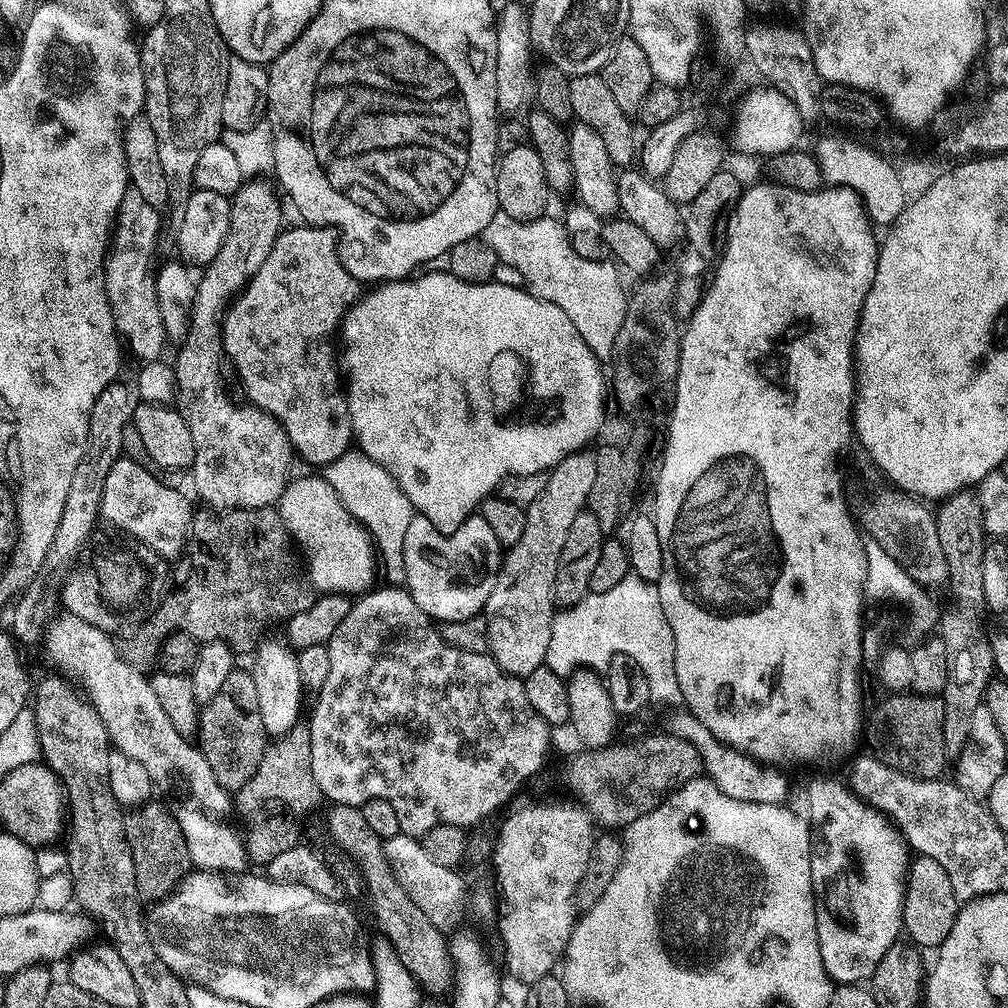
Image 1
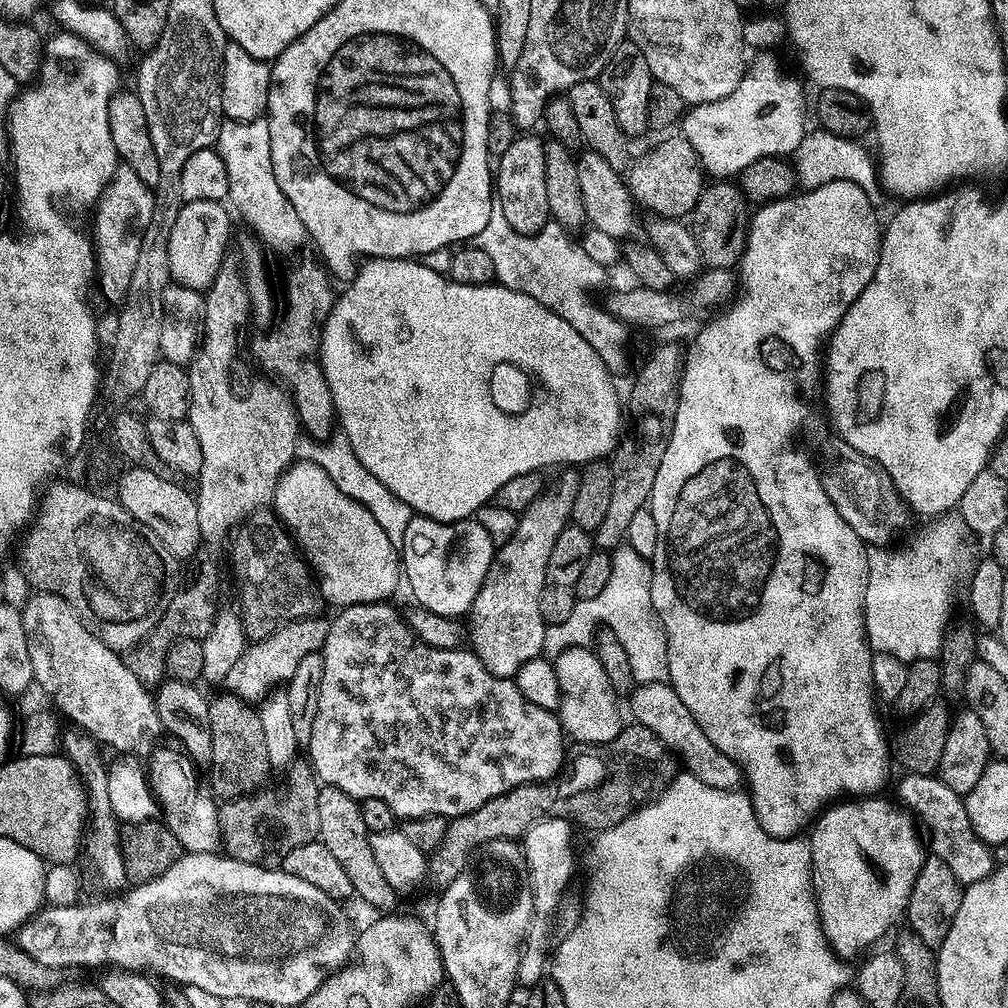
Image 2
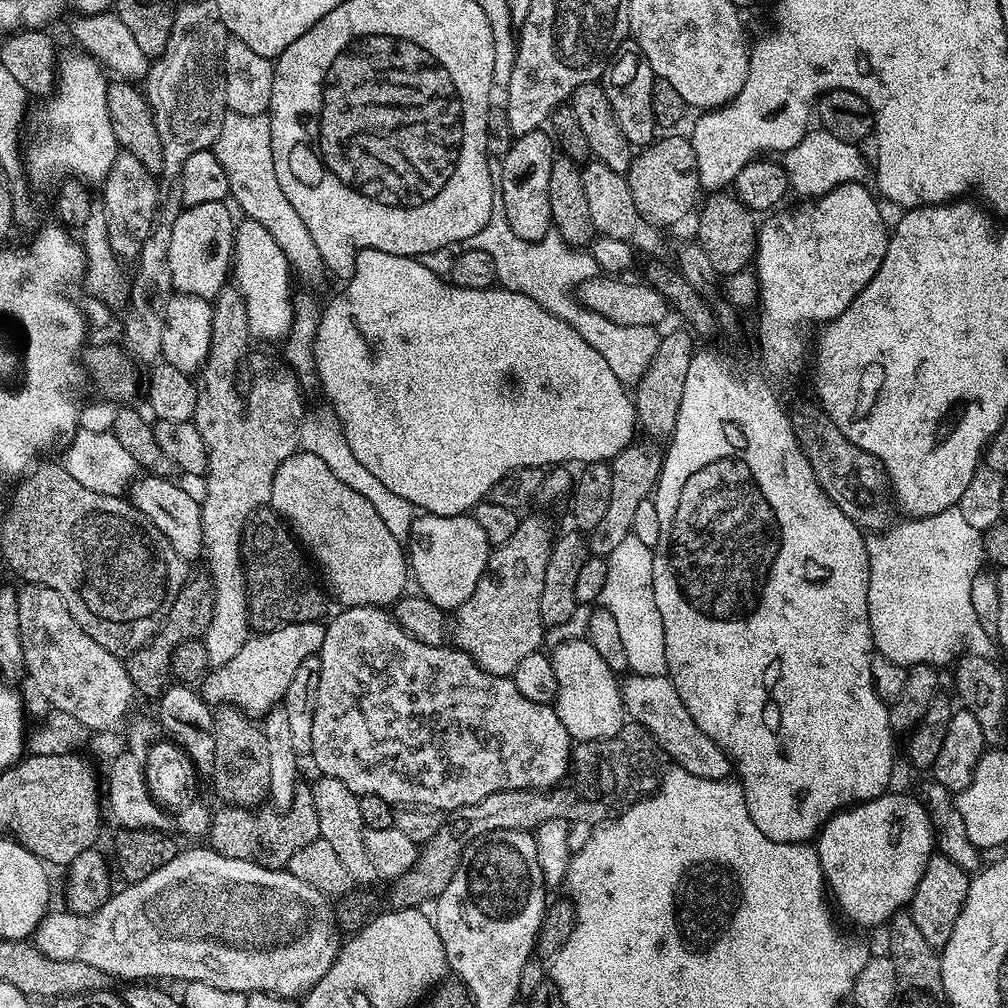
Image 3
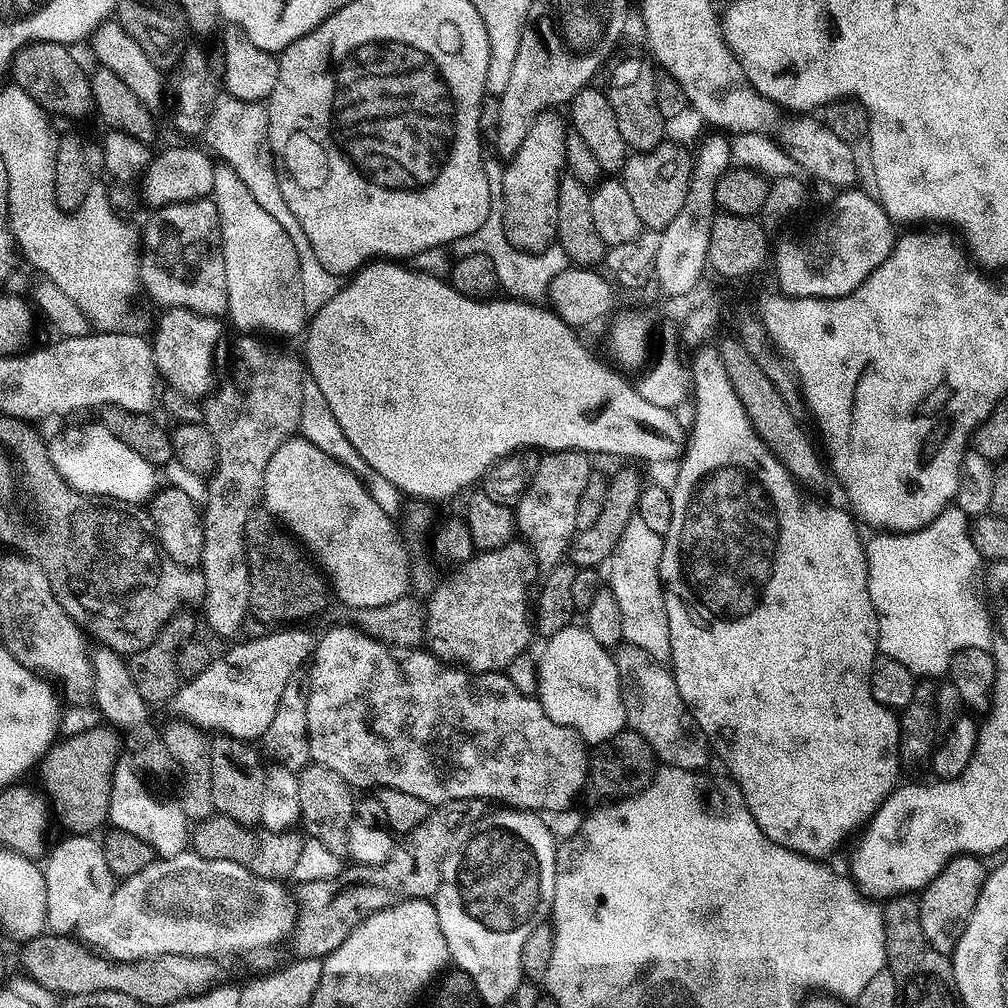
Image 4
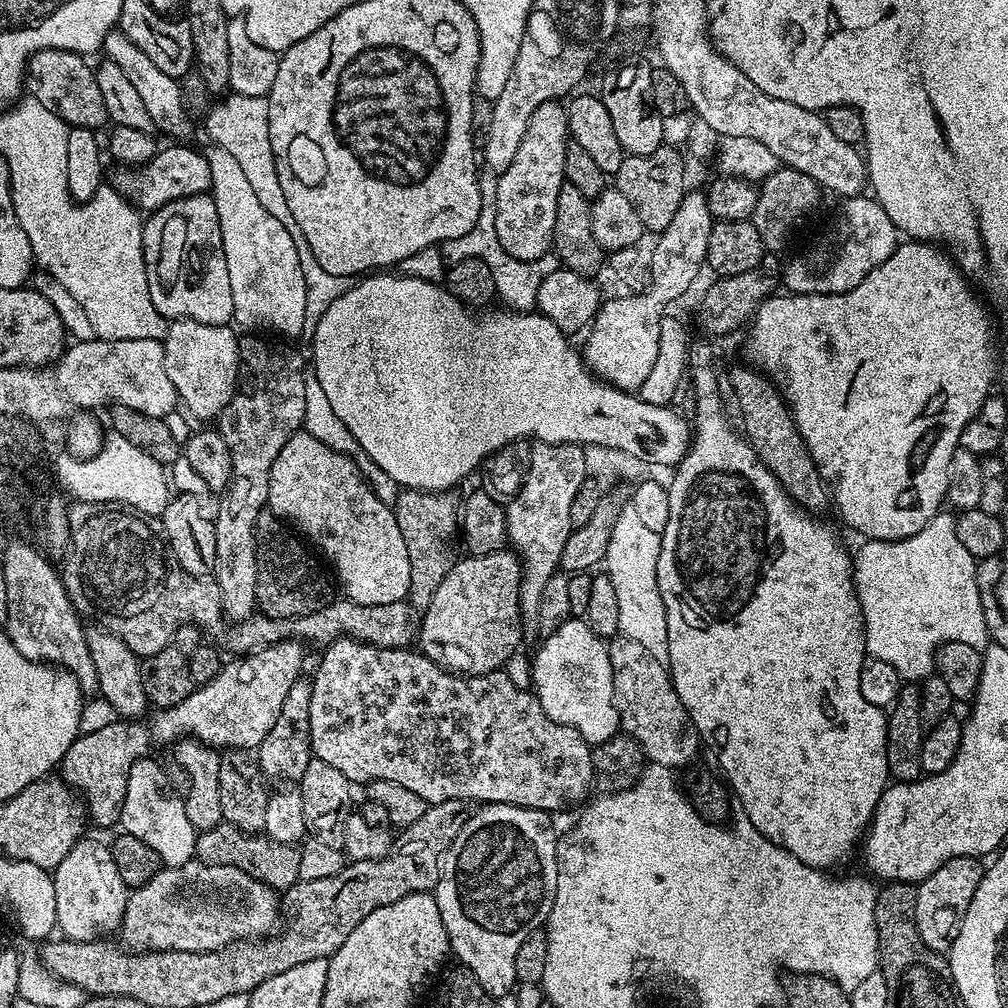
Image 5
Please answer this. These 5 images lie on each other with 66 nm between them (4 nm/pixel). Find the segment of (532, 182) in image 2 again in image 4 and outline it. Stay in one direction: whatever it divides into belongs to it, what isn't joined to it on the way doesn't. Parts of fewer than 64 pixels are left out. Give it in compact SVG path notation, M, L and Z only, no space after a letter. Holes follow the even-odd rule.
M549 110L541 112L536 117L536 121L530 126L530 130L526 134L526 138L522 138L522 142L518 146L518 150L513 152L510 159L507 161L508 164L504 168L504 177L501 178L500 184L498 180L498 196L504 199L504 236L509 241L507 242L511 247L520 248L524 252L540 252L544 248L549 247L553 243L556 235L556 198L557 198L557 186L559 184L558 179L561 174L565 171L566 165L564 163L564 155L566 154L566 120L559 116L559 111Z

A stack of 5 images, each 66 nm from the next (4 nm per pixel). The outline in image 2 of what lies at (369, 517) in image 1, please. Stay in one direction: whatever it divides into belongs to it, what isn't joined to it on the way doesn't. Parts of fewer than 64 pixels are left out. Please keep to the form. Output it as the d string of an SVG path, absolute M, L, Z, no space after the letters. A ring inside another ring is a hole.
M343 434L316 446L316 449L310 453L310 459L312 463L322 466L322 470L326 470L326 474L330 474L330 482L334 482L334 486L338 486L338 490L342 490L342 494L346 494L354 502L366 510L370 510L370 514L374 514L374 522L378 522L378 526L382 526L382 530L386 530L386 538L390 538L390 542L397 550L402 548L406 526L409 526L414 515L412 508L406 506L406 502L402 502L402 498L398 498L390 490L386 490L386 486L382 486L382 482L378 482L378 478L374 478L374 474L370 474L370 470L366 470L366 466L362 466L362 462L358 462L358 454L354 454L350 442Z

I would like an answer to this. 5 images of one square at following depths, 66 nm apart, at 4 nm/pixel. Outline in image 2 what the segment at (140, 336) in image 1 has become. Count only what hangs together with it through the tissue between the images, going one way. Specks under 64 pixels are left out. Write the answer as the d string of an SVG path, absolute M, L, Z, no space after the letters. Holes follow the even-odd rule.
M121 163L107 191L96 207L96 232L94 247L96 250L96 274L100 292L112 304L123 305L128 298L130 280L134 278L134 266L138 263L142 249L143 235L151 224L154 215L156 194L130 170L130 166Z

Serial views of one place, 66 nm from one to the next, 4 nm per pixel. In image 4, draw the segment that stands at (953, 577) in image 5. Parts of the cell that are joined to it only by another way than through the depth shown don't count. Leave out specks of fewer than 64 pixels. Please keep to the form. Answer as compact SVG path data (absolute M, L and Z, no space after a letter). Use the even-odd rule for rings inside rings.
M958 507L942 510L924 528L917 532L886 532L867 537L868 589L876 611L876 639L881 653L894 662L902 662L913 676L941 676L948 671L952 655L967 648L991 649L994 626L976 593L976 571L982 568L982 559L972 541L970 517Z

